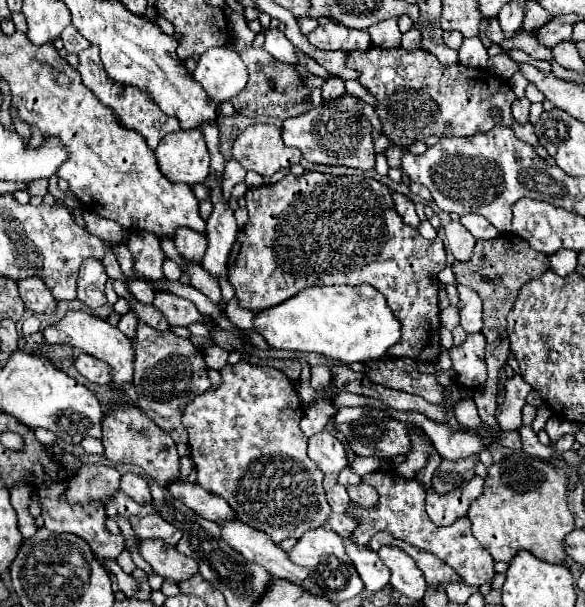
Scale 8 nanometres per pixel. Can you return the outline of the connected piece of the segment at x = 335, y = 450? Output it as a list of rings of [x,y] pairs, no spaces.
[[[325,431],[309,437],[309,459],[317,463],[323,473],[339,473],[347,465],[341,441]]]

